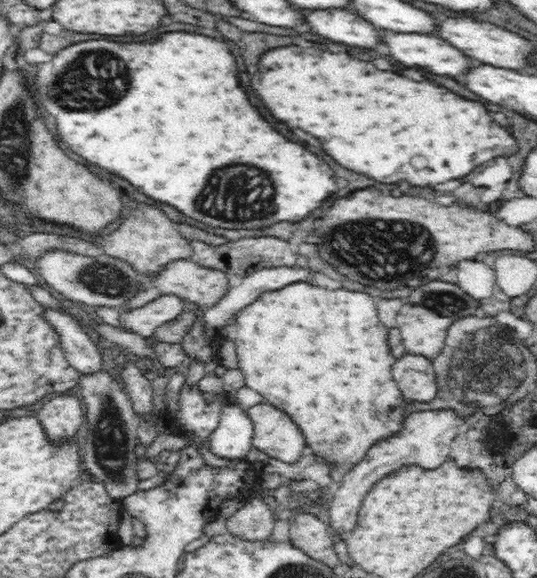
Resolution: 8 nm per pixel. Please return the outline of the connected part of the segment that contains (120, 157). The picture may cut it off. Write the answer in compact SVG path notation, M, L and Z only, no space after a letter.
M170 32L170 34L158 34L156 40L148 42L148 44L120 44L120 42L108 42L108 40L78 42L78 44L58 50L56 54L52 54L52 58L48 62L38 64L34 68L34 78L30 78L30 94L34 94L36 104L42 106L48 116L54 118L58 138L64 146L68 146L68 150L72 154L82 158L86 164L92 164L108 174L114 174L114 176L130 182L140 194L156 200L156 202L168 204L174 210L180 210L186 218L208 224L212 228L252 230L252 228L270 226L270 224L276 224L282 220L296 222L296 220L302 220L312 208L318 208L320 200L328 198L330 192L336 192L334 174L328 166L324 166L322 160L318 160L314 154L310 154L302 146L292 144L286 138L282 138L280 134L276 134L270 128L270 124L258 116L258 112L250 106L250 102L246 100L246 94L238 86L236 66L234 66L234 58L230 56L228 46L214 42L206 36L198 36L198 34L190 34L190 32Z

